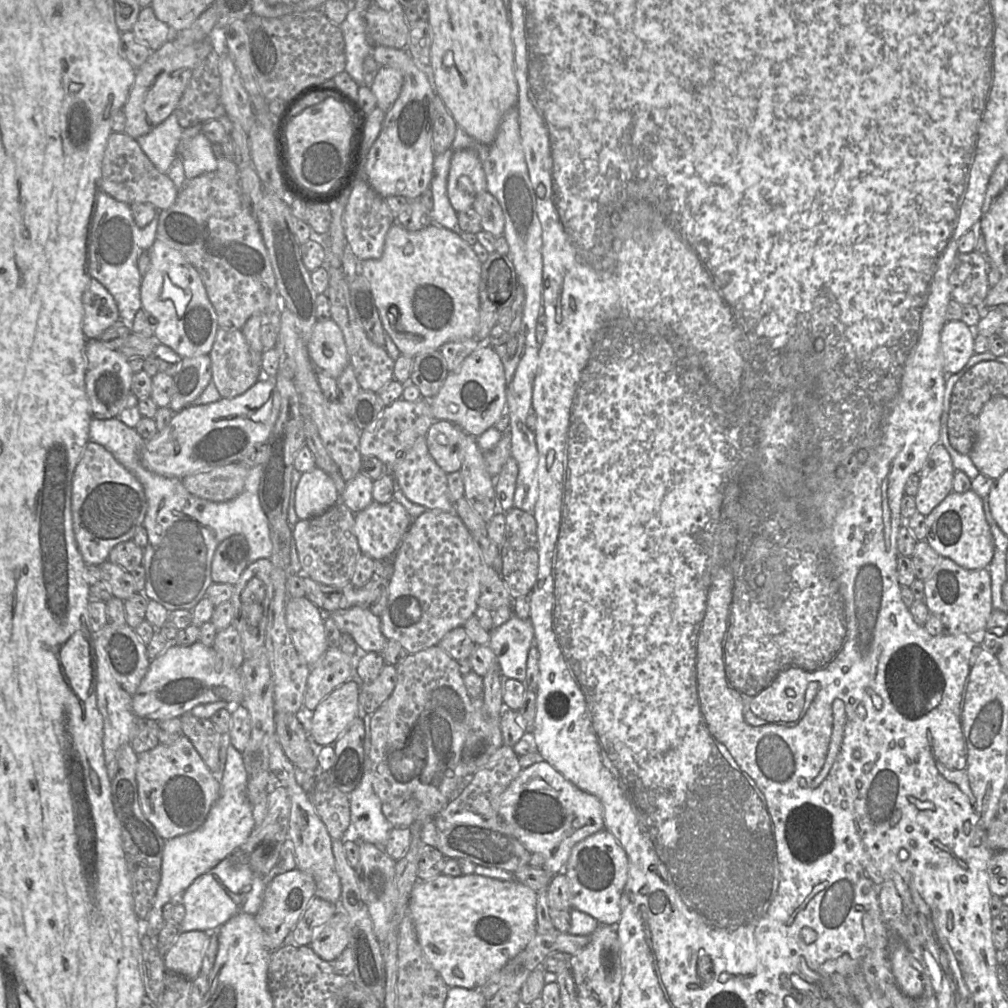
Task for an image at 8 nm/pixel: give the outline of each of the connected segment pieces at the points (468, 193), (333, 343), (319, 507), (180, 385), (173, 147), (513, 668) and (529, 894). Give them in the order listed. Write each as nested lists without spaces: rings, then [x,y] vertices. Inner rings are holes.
[[[468,149],[455,152],[450,161],[447,177],[447,196],[456,213],[471,208],[476,198],[485,191],[485,173],[481,161],[475,152]]]
[[[332,319],[316,322],[307,350],[315,368],[332,377],[339,377],[350,364],[343,333]]]
[[[320,468],[302,473],[295,493],[295,510],[299,520],[321,515],[340,501],[333,479]]]
[[[209,354],[182,358],[179,371],[173,377],[169,408],[174,412],[191,405],[211,382]]]
[[[172,113],[148,134],[136,139],[142,151],[161,173],[166,174],[176,157],[179,157],[177,147],[183,130]]]
[[[516,615],[491,631],[488,645],[497,656],[497,664],[504,679],[526,679],[529,649],[534,645],[534,631],[530,620]]]
[[[440,874],[429,880],[418,880],[411,891],[408,912],[412,918],[418,943],[429,964],[440,974],[448,987],[466,989],[480,988],[487,980],[502,969],[510,960],[518,955],[537,934],[536,931],[536,902],[537,893],[517,880],[503,881],[478,874],[460,875],[457,877]]]

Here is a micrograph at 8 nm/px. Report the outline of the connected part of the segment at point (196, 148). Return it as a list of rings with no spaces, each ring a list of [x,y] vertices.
[[[202,133],[189,142],[180,159],[182,160],[186,181],[204,173],[215,172],[217,169],[212,144]]]

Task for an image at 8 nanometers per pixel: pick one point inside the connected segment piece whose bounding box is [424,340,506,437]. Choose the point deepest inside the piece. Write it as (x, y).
(473, 397)

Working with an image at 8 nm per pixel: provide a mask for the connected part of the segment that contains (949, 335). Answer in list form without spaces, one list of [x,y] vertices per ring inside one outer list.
[[[962,320],[947,321],[941,332],[943,365],[947,375],[960,371],[974,353],[974,328]]]

